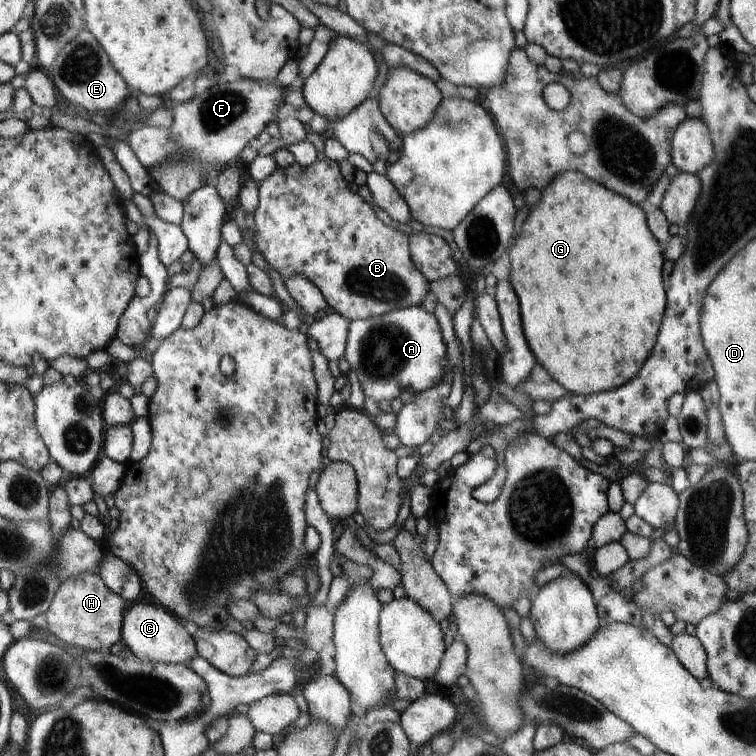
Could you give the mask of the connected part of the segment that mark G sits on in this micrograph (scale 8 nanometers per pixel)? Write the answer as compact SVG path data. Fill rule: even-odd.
M568 171L560 173L554 182L543 190L540 204L532 210L530 218L522 226L522 234L518 236L516 244L506 252L506 260L510 256L510 284L516 290L516 296L520 300L522 310L522 324L524 334L528 340L528 346L532 348L532 354L536 360L550 372L550 376L560 382L566 388L568 394L591 395L597 392L611 391L625 385L632 380L647 361L657 341L659 328L663 321L667 303L667 292L664 291L662 281L662 265L665 261L663 248L657 238L650 232L647 225L645 210L638 205L626 200L623 196L608 190L605 186L590 180L581 172Z

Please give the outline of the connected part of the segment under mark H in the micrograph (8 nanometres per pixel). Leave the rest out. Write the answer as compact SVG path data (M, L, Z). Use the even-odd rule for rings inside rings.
M85 574L62 583L49 609L45 612L47 628L56 638L65 642L65 646L82 646L88 651L109 650L122 638L122 627L126 602L112 592L100 575Z

